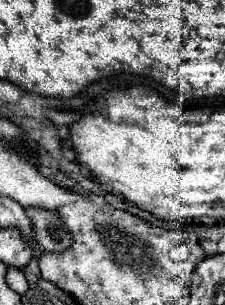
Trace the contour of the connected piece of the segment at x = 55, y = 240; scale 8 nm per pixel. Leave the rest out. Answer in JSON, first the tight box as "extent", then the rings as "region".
{"extent":[27,209,69,257],"region":[[[27,209],[27,215],[35,225],[35,239],[39,241],[39,253],[35,253],[35,257],[41,257],[43,251],[63,251],[69,247],[69,235],[57,221],[55,213],[47,213],[43,209]]]}

